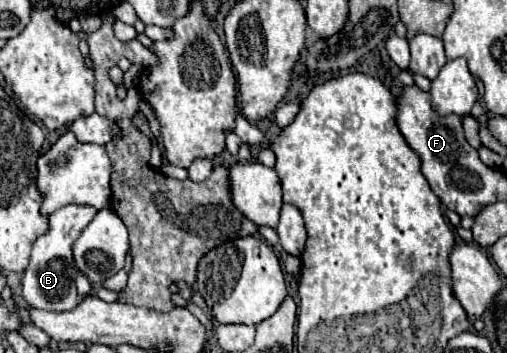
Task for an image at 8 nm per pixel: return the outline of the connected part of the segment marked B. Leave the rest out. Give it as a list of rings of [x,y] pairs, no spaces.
[[[66,205],[58,211],[54,211],[48,219],[48,231],[36,239],[30,265],[24,271],[22,279],[22,295],[32,309],[46,309],[54,313],[70,311],[74,305],[78,305],[76,295],[76,269],[72,261],[72,243],[78,237],[78,233],[94,219],[98,209],[90,209],[90,205]]]

